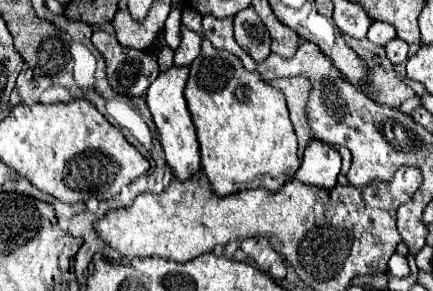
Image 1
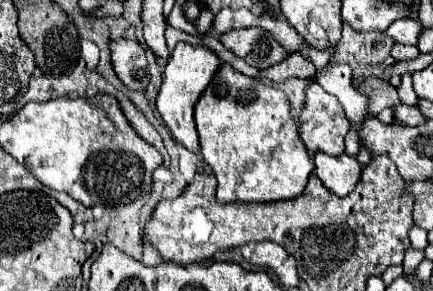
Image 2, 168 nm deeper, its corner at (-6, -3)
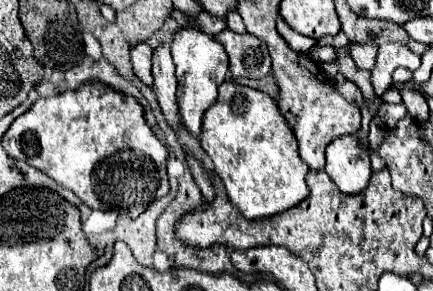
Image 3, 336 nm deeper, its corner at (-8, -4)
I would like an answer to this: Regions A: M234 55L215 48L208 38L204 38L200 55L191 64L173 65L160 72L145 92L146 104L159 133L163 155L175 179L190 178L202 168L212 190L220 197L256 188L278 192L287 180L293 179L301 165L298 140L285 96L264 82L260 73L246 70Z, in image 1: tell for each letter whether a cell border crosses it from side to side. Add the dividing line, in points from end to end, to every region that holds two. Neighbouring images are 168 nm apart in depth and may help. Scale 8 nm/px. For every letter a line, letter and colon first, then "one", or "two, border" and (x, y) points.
A: two, border (189, 65), (183, 96), (196, 132), (200, 165), (202, 167)

